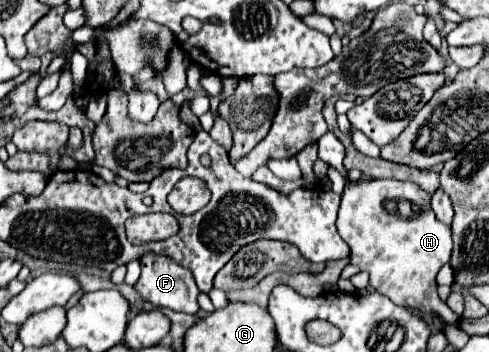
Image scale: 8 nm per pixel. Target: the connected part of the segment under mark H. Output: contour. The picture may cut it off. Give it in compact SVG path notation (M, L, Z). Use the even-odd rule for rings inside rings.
M347 179L341 206L337 214L337 230L351 248L351 264L371 274L371 286L391 302L411 310L437 314L447 324L456 324L461 316L455 314L437 296L435 276L451 258L451 228L435 218L431 196L413 182L401 180L367 180L354 184ZM407 200L417 204L419 212L401 218L387 204Z

